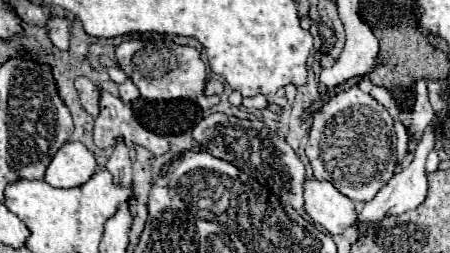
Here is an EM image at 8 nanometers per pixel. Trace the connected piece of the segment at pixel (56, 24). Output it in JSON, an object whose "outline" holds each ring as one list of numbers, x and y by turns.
{"outline":[[51,17,47,21,47,35,51,39,51,43,57,47,57,49,67,49,69,47,69,23,65,19,59,19,59,17]]}

